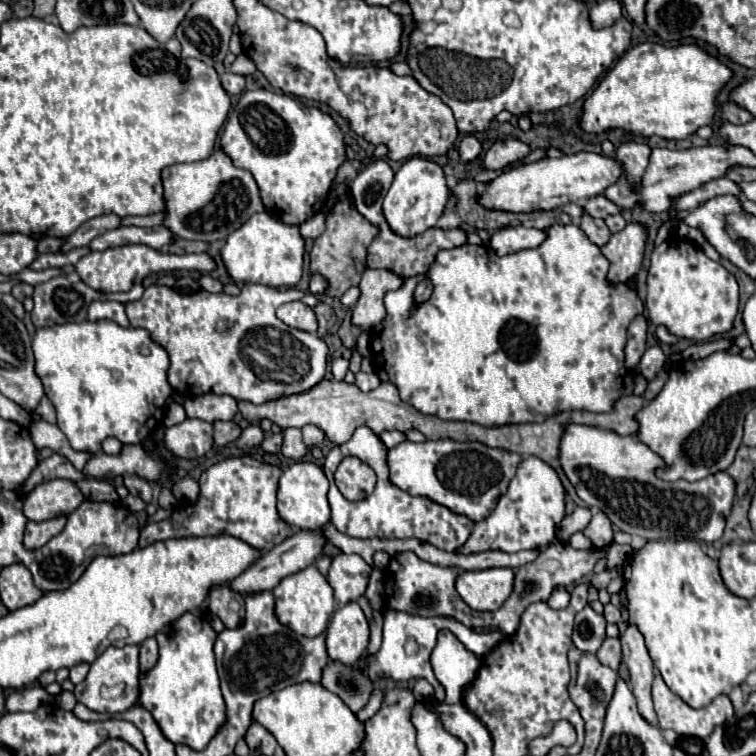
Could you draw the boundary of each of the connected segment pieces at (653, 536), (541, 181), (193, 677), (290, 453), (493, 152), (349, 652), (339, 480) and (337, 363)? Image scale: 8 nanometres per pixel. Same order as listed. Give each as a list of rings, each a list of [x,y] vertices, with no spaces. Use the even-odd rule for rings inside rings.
[[[569,424],[561,436],[559,442],[559,464],[569,478],[569,482],[575,486],[577,496],[589,504],[599,508],[607,514],[607,518],[623,532],[631,536],[641,536],[645,540],[705,540],[715,542],[721,538],[725,520],[733,506],[735,496],[735,482],[727,472],[717,472],[713,476],[707,476],[697,482],[665,482],[653,476],[653,470],[663,464],[663,460],[649,450],[645,444],[641,444],[635,436],[621,436],[613,430],[603,430],[597,426],[585,426],[585,424]]]
[[[579,152],[561,158],[543,158],[531,164],[519,164],[495,180],[487,182],[485,190],[481,192],[481,206],[489,206],[489,210],[501,212],[539,212],[539,210],[553,210],[565,206],[569,202],[589,200],[601,194],[607,186],[611,186],[621,174],[621,164],[615,158],[607,158],[601,154]]]
[[[187,612],[173,622],[171,632],[159,632],[155,638],[159,642],[159,660],[151,670],[139,674],[139,704],[153,714],[165,738],[169,738],[173,744],[185,744],[193,750],[203,750],[225,722],[225,702],[219,690],[219,674],[213,654],[217,632],[205,618]]]
[[[285,428],[283,430],[283,446],[281,446],[281,454],[293,460],[303,458],[307,452],[307,446],[301,440],[301,430],[299,428]]]
[[[507,138],[507,140],[497,140],[483,158],[483,164],[487,170],[503,170],[505,166],[523,160],[529,154],[529,146],[515,140],[515,138]]]
[[[349,602],[333,614],[333,620],[327,626],[327,654],[333,662],[355,664],[367,648],[369,624],[357,602]]]
[[[345,458],[335,472],[335,484],[347,500],[363,500],[375,488],[375,474],[359,458]]]
[[[335,358],[335,360],[331,362],[331,372],[333,372],[333,376],[335,376],[337,380],[343,380],[347,368],[349,368],[349,360],[345,360],[345,358]]]

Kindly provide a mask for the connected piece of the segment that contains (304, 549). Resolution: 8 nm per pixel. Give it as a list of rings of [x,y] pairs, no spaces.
[[[321,530],[317,532],[297,532],[289,538],[285,538],[285,542],[277,544],[271,552],[263,554],[261,558],[257,558],[241,576],[237,576],[233,582],[229,582],[229,586],[237,592],[261,592],[261,590],[273,590],[281,578],[295,574],[303,568],[307,568],[309,564],[315,562],[315,558],[321,554],[325,546],[325,538],[321,534]]]

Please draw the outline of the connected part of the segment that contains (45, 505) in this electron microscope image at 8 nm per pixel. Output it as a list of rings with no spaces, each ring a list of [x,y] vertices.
[[[55,478],[39,484],[31,494],[25,496],[23,512],[33,522],[45,522],[57,516],[71,514],[81,502],[83,494],[73,480]]]

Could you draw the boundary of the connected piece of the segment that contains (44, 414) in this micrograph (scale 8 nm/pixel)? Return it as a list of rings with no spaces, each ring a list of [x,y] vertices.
[[[43,396],[41,398],[41,402],[39,402],[39,406],[35,408],[37,410],[37,414],[43,418],[43,420],[47,420],[47,422],[55,422],[55,408],[53,408],[53,404],[49,402],[49,398],[47,396]]]

